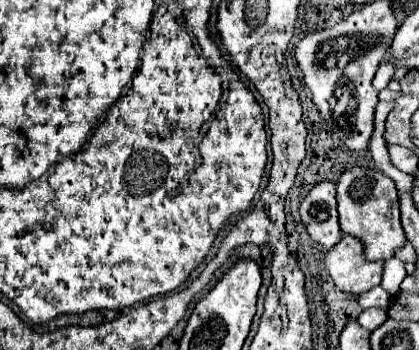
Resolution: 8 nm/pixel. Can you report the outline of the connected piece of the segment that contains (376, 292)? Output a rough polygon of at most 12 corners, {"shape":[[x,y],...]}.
{"shape":[[379,285],[357,297],[363,309],[387,309],[389,293]]}

